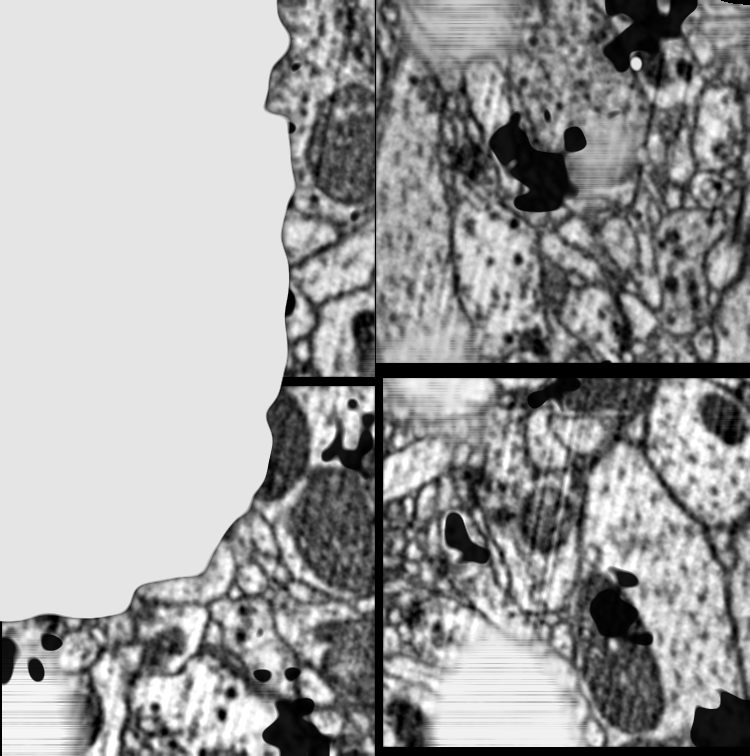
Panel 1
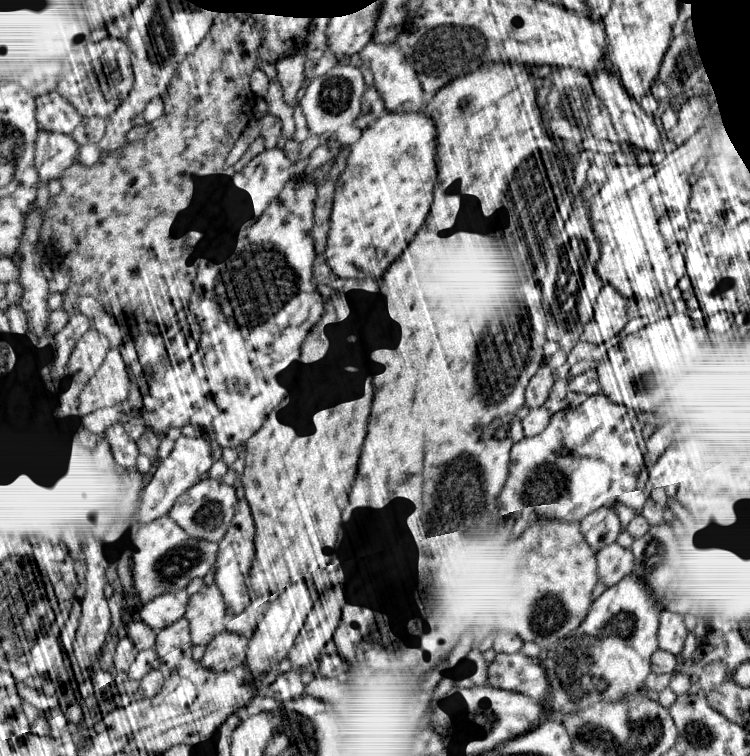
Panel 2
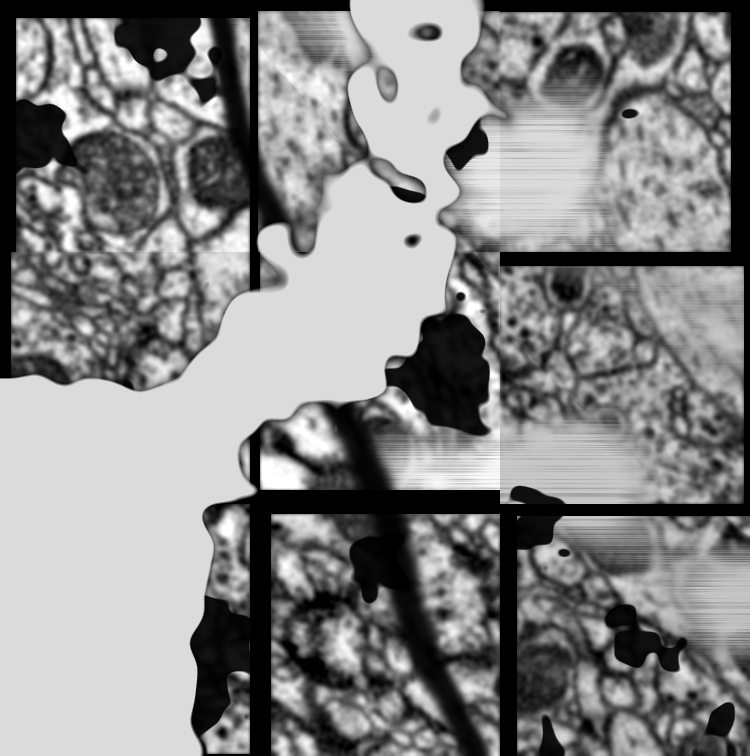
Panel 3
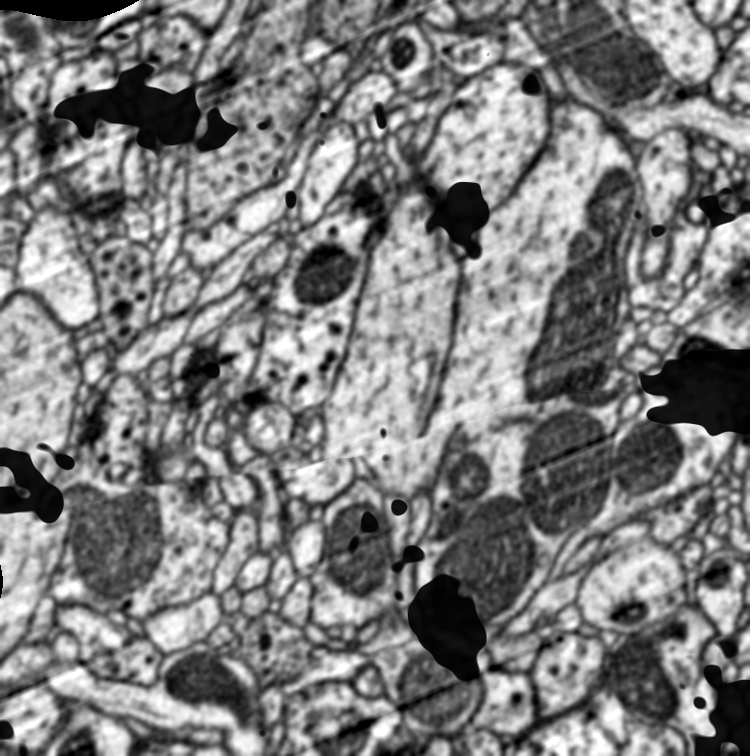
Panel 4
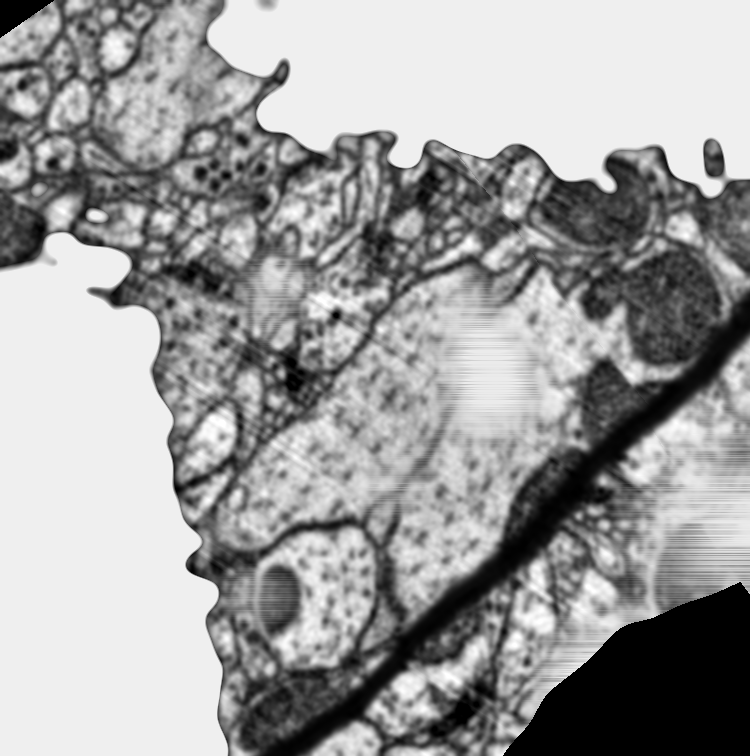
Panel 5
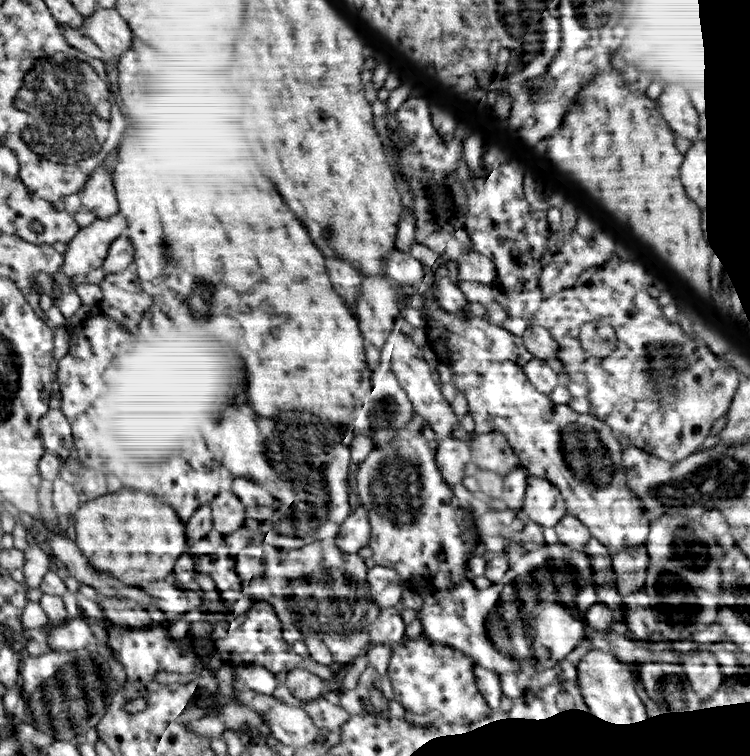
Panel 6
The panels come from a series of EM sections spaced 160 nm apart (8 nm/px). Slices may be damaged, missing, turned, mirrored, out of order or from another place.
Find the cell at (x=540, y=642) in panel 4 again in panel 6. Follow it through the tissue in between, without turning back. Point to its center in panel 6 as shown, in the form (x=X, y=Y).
(x=319, y=590)

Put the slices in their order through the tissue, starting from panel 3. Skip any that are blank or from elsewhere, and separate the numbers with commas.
3, 6, 5, 1, 4, 2

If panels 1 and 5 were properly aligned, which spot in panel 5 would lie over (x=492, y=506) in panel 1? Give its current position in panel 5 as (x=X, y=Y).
(x=469, y=663)

